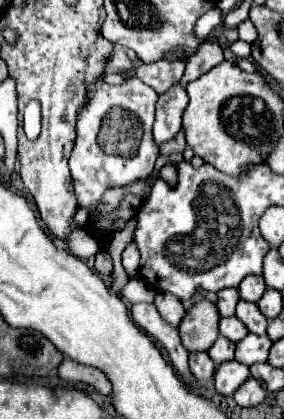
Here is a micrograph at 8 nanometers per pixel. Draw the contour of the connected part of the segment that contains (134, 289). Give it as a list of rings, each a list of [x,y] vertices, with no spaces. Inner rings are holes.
[[[129,280],[123,288],[121,288],[121,294],[125,296],[125,300],[129,300],[131,304],[137,304],[137,302],[153,302],[153,296],[155,296],[155,290],[151,286],[147,286],[147,282],[143,280]]]

